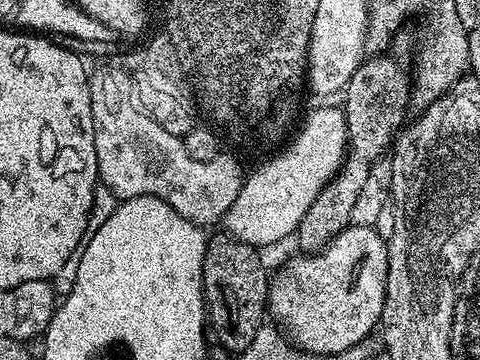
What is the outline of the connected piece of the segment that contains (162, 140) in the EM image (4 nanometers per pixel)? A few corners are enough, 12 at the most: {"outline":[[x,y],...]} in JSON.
{"outline":[[121,68],[89,77],[97,174],[193,224],[224,221],[235,157],[196,160],[135,103]]}

